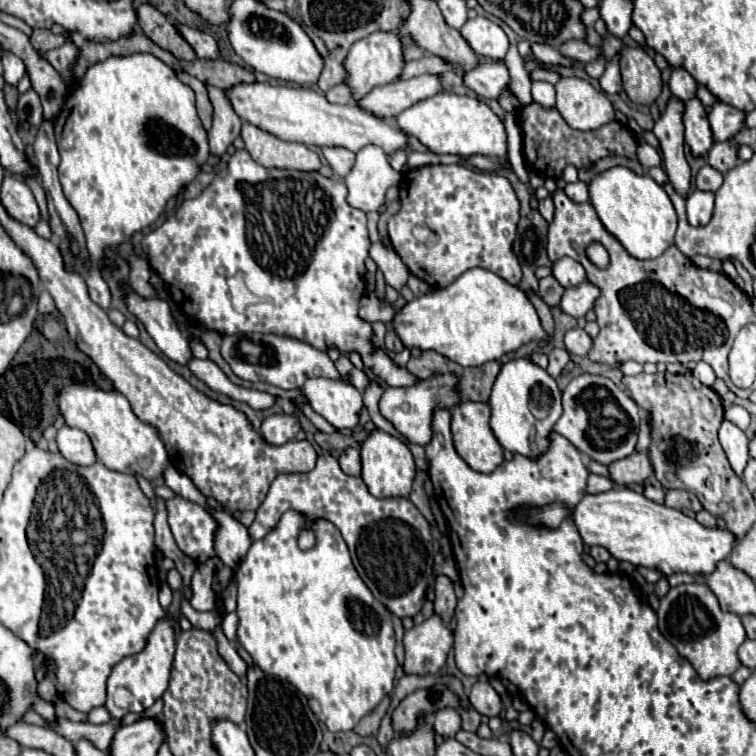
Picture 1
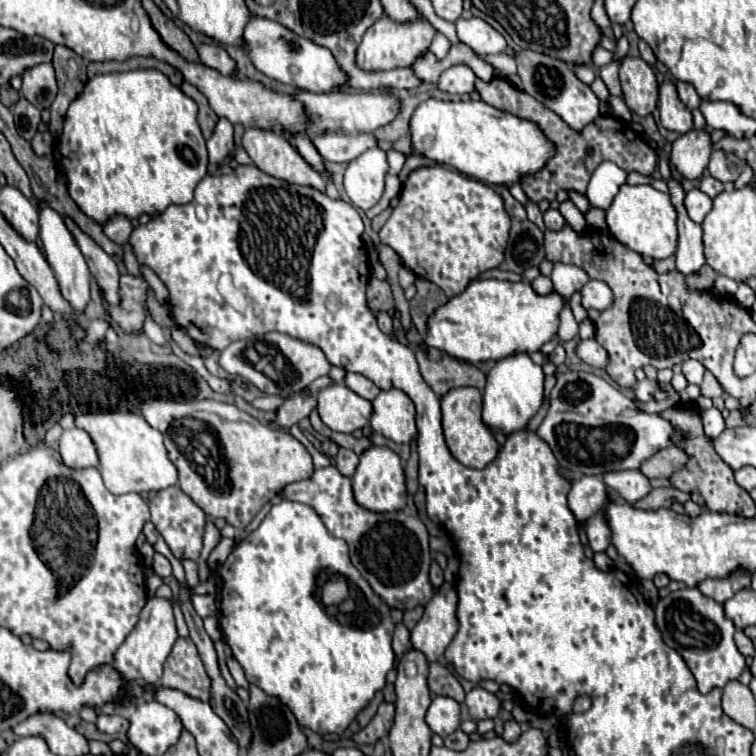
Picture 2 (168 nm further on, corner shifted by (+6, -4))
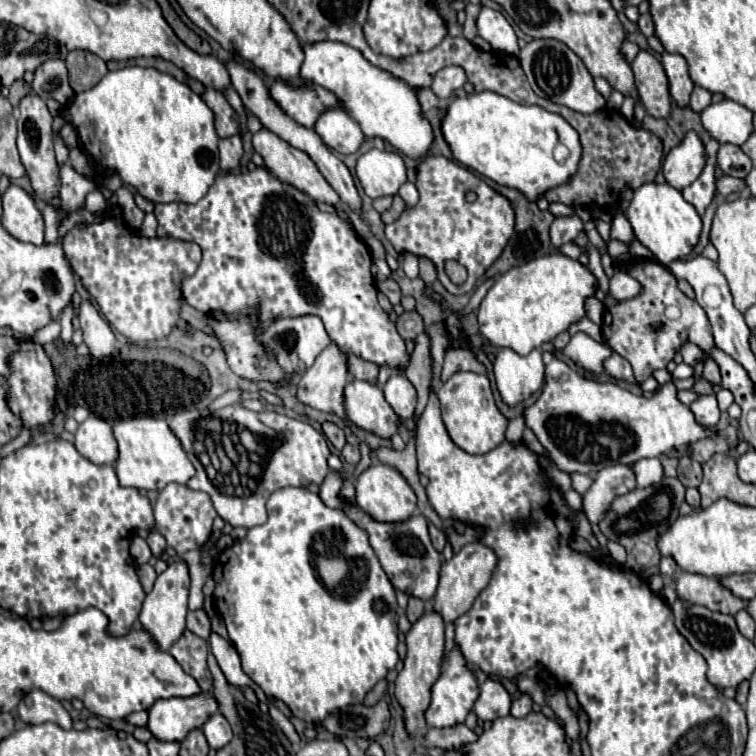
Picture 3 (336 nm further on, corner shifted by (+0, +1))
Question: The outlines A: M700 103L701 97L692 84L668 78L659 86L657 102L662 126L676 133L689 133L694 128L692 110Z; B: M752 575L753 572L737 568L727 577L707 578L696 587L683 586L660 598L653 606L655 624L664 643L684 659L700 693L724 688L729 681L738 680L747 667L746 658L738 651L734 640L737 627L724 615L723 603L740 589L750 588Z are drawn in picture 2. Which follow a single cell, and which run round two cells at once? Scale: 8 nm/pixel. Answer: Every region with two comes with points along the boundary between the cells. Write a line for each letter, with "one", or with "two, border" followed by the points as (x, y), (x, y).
A: two, border (674, 81), (673, 84), (677, 96), (691, 110)
B: two, border (698, 586), (697, 588), (704, 595), (722, 604)

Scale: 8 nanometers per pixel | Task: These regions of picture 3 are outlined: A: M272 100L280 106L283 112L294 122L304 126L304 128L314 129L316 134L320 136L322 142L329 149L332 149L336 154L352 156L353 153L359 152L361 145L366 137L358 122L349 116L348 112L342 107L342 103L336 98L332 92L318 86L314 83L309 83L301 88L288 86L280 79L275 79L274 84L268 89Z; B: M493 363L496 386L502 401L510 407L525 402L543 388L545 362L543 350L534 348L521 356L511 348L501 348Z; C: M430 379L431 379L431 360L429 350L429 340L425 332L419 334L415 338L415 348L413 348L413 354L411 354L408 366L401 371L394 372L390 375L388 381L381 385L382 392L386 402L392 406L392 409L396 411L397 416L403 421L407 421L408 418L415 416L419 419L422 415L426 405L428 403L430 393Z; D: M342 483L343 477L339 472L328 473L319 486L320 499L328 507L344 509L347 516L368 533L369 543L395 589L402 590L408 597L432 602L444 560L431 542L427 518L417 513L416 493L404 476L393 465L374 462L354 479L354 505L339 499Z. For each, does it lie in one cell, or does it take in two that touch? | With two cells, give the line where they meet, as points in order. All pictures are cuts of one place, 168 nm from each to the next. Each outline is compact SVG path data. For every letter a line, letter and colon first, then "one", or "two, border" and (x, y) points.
A: two, border (341, 106), (328, 107), (315, 120), (313, 128)
B: one
C: two, border (401, 371), (416, 391), (414, 415)
D: two, border (354, 504), (373, 519), (383, 522), (404, 520), (416, 513)

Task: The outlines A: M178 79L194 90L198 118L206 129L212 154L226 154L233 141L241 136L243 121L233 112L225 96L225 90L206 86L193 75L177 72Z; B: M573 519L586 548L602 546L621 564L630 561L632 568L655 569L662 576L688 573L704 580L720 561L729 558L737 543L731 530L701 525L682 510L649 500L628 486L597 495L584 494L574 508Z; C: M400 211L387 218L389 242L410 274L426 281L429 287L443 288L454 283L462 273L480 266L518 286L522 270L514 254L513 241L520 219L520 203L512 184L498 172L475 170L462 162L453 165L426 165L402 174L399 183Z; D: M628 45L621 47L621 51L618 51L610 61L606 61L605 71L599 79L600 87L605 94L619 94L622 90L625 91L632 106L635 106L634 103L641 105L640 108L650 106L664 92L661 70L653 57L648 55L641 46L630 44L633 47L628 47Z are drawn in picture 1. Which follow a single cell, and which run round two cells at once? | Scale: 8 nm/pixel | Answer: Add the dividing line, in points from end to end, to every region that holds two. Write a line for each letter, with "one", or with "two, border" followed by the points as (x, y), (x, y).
A: two, border (207, 86), (208, 98), (212, 106), (212, 121), (207, 132)
B: one
C: one
D: two, border (621, 51), (618, 65), (621, 87), (623, 89)

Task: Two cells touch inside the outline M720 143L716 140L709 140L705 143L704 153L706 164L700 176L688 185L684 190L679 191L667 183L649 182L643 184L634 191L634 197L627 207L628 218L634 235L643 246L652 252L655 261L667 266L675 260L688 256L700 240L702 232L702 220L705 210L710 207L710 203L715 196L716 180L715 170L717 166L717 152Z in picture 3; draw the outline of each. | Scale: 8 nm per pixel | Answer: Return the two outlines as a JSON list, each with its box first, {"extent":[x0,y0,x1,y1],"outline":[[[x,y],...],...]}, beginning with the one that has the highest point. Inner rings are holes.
[{"extent":[682,139,720,217],"outline":[[[713,139],[705,143],[706,164],[704,169],[692,184],[682,190],[683,198],[692,204],[693,208],[696,208],[701,217],[704,216],[705,210],[710,207],[715,191],[717,191],[715,184],[717,178],[714,174],[717,166],[717,152],[720,146],[720,143]]]},{"extent":[625,181,703,267],"outline":[[[653,181],[641,185],[633,194],[625,215],[632,225],[634,235],[652,252],[655,261],[668,267],[670,263],[685,258],[696,248],[703,224],[696,208],[683,198],[682,191],[670,184]]]}]

